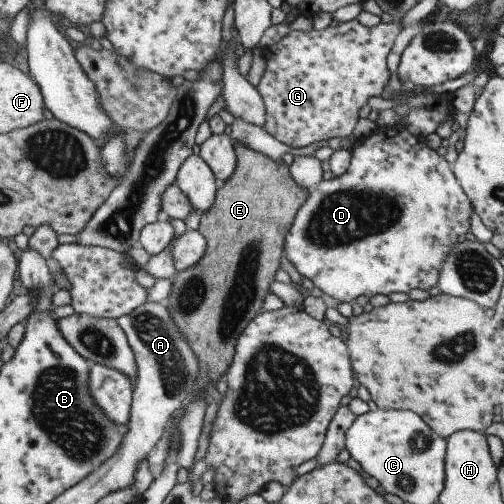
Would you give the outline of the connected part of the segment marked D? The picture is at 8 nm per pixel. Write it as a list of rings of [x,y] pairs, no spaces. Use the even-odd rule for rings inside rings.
[[[401,124],[394,127],[380,127],[368,138],[357,140],[350,152],[351,162],[348,171],[332,180],[321,181],[310,192],[311,196],[308,198],[306,206],[300,210],[295,227],[288,234],[288,244],[286,244],[288,258],[302,272],[302,277],[310,279],[314,283],[314,287],[320,288],[324,294],[335,298],[338,302],[350,303],[352,300],[357,300],[358,296],[390,295],[392,292],[410,293],[410,290],[416,289],[428,291],[429,288],[437,287],[440,268],[442,268],[444,260],[448,258],[452,246],[456,246],[458,242],[465,240],[467,235],[471,235],[470,217],[472,212],[475,212],[464,188],[451,170],[450,164],[446,158],[437,154],[436,150],[428,147],[426,137],[414,136]]]

